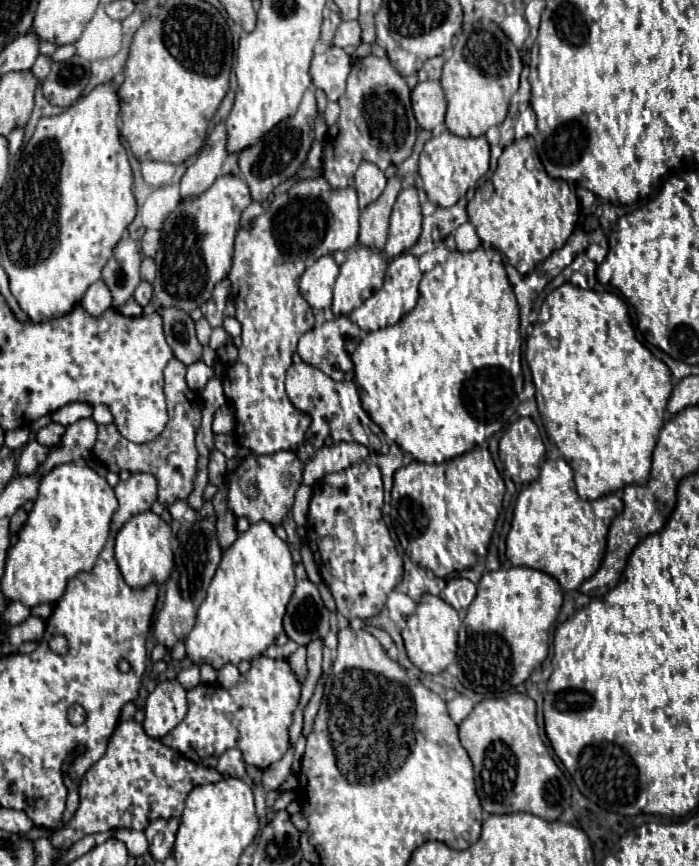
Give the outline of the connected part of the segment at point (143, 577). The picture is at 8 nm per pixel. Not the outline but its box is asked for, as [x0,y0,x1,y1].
[116,510,172,588]

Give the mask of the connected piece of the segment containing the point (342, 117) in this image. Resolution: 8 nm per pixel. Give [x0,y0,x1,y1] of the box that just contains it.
[322,56,418,188]

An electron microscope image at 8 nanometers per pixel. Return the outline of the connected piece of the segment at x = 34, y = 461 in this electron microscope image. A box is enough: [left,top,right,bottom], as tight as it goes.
[18,440,50,476]

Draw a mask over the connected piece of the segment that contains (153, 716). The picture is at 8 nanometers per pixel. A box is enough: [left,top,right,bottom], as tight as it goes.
[144,680,188,740]

